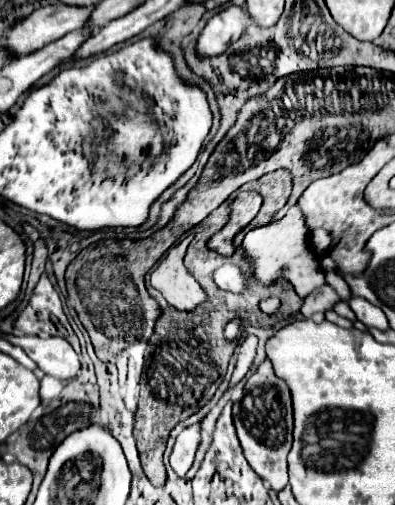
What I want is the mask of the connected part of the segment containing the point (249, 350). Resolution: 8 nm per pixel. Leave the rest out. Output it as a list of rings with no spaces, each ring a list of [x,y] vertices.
[[[247,334],[241,348],[239,348],[239,358],[237,358],[237,366],[235,366],[235,372],[231,376],[231,386],[237,384],[249,370],[253,358],[255,358],[255,348],[257,348],[257,336],[253,334]]]

